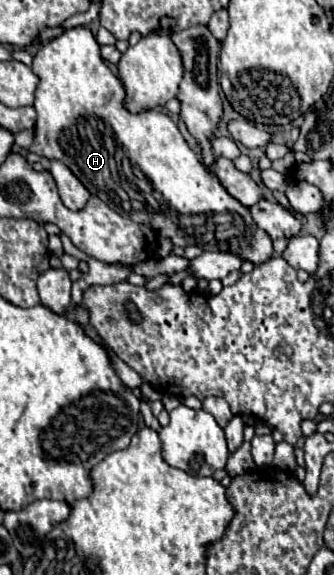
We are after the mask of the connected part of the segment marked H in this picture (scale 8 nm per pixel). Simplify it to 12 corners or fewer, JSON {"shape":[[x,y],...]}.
{"shape":[[87,27],[41,45],[33,153],[175,247],[275,257]]}

